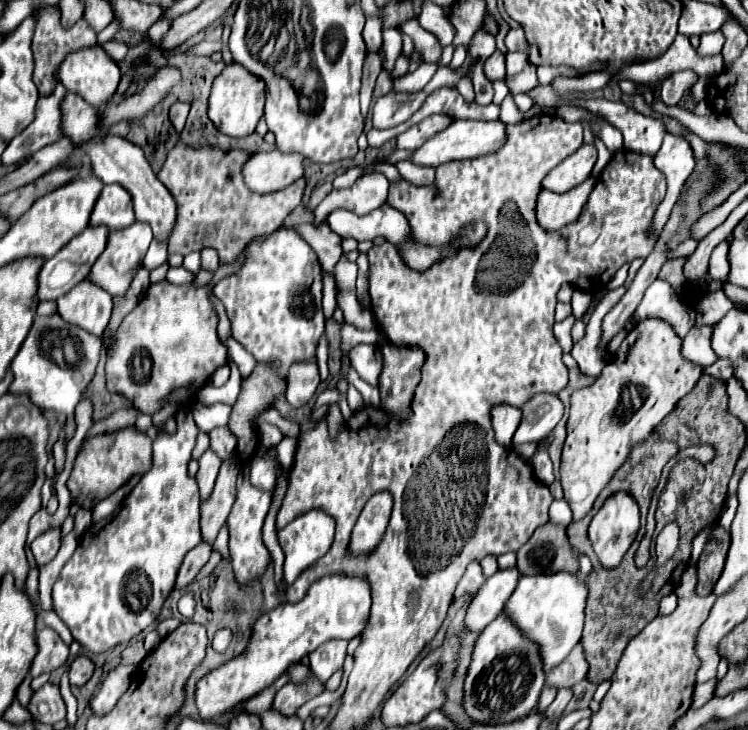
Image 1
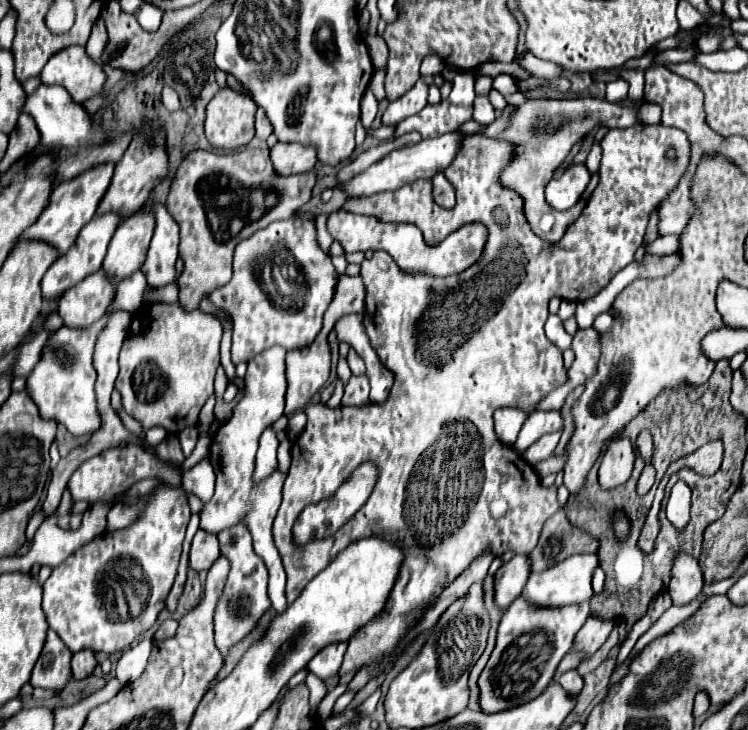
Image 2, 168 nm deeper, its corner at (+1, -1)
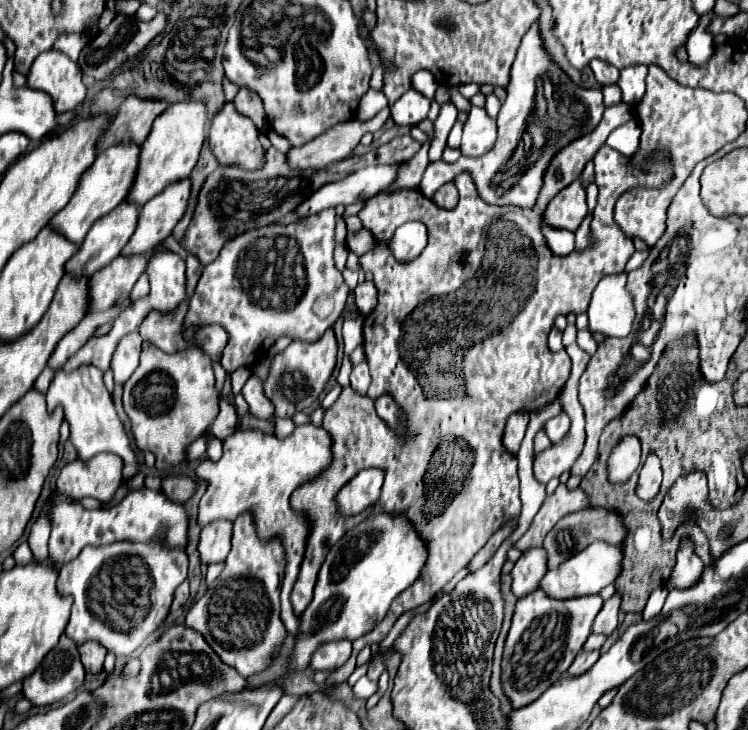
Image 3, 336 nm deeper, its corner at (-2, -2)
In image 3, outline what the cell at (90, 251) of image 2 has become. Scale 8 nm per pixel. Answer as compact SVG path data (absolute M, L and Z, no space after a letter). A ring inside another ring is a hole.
M123 201L109 215L105 215L103 219L99 219L97 223L93 223L93 227L89 229L89 235L85 237L85 243L81 243L79 251L65 263L65 271L67 273L71 271L71 275L77 275L77 277L89 277L95 271L99 271L101 267L105 267L109 261L113 261L115 257L119 257L121 249L125 247L125 243L129 241L129 237L135 231L137 215L139 215L137 205Z

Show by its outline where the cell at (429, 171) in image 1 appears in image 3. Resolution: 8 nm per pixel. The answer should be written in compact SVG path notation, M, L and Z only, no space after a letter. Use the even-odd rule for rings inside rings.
M445 183L443 187L439 187L439 191L433 195L433 201L439 205L439 207L445 207L445 209L453 209L459 201L459 193L457 193L457 187L453 183Z

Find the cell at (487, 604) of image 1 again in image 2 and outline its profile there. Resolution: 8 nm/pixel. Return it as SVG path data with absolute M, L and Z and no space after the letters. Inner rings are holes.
M516 554L510 562L502 564L502 568L498 568L494 576L496 606L506 610L510 602L514 602L522 594L528 576L530 576L530 556Z

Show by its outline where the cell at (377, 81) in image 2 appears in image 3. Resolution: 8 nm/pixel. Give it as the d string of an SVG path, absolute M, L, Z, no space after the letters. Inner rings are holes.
M389 107L379 111L373 119L367 123L359 123L357 119L351 119L349 123L341 123L313 141L305 143L303 147L293 147L287 151L287 165L291 169L325 169L327 165L341 161L351 155L351 151L361 141L363 133L371 131L375 133L389 117Z

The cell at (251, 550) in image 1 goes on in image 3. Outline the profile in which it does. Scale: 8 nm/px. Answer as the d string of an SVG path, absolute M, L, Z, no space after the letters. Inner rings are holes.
M249 513L239 515L233 523L231 551L223 573L185 617L185 625L201 631L221 661L243 677L261 671L285 639L285 625L279 617L279 583L283 567L281 537L274 537L267 543L259 541L253 517Z

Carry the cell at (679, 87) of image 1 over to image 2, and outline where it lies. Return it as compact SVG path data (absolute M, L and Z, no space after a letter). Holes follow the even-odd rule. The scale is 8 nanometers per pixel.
M644 106L644 108L640 108L638 120L644 126L648 126L648 124L660 124L660 106Z

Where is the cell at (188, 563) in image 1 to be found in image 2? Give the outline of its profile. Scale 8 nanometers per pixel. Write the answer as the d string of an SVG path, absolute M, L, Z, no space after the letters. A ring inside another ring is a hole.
M198 530L190 548L190 568L194 568L196 572L208 570L218 558L220 558L220 546L216 534Z

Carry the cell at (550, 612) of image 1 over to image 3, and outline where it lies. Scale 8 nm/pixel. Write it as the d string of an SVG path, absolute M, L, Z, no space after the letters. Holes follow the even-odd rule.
M595 541L565 563L561 567L547 571L545 577L539 581L539 589L545 591L553 599L573 599L581 595L591 595L599 593L605 585L611 585L613 579L617 577L621 565L621 545L609 545L605 541Z

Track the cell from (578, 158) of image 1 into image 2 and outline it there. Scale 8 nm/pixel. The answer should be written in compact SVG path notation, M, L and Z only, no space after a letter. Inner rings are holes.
M584 164L570 166L562 176L552 178L546 186L546 202L554 206L554 210L570 210L582 196L590 182L590 174Z

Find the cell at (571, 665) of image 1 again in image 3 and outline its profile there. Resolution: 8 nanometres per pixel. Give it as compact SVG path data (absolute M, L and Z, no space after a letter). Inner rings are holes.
M615 593L611 599L607 599L603 603L603 609L599 611L599 615L595 617L593 623L593 633L601 633L601 635L611 635L617 629L617 613L619 613L619 595Z

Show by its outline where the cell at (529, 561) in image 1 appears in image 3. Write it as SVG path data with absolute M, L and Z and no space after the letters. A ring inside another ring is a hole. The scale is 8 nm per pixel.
M583 509L565 515L545 537L543 549L547 551L547 565L549 569L557 569L565 559L573 557L581 549L585 549L593 541L607 541L611 545L619 545L625 537L625 529L621 525L621 517L609 509Z

